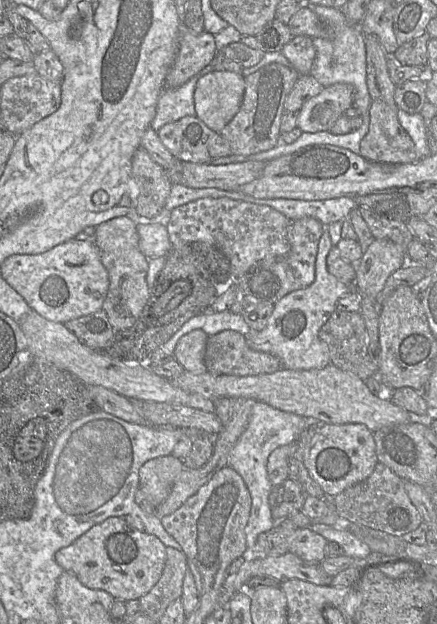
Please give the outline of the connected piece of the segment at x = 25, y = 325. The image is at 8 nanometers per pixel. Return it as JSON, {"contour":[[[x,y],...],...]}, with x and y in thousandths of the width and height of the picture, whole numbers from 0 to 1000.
{"contour":[[[69,498],[48,514],[48,530],[59,545],[62,567],[73,577],[105,577],[160,596],[197,617],[227,617],[259,625],[293,639],[320,639],[426,649],[474,660],[492,660],[490,641],[453,630],[428,628],[352,598],[346,590],[309,577],[286,577],[243,563],[215,561],[181,546],[144,518],[124,516]]]}

